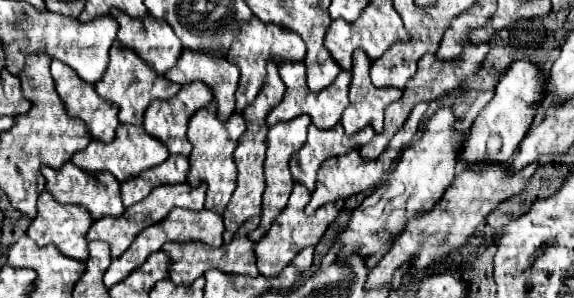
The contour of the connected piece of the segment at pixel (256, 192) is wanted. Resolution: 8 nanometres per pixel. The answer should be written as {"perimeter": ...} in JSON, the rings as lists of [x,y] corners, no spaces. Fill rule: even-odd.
{"perimeter":[[[268,64],[268,76],[266,76],[266,82],[264,82],[264,88],[260,90],[260,94],[256,96],[256,100],[244,108],[242,116],[246,120],[246,132],[242,134],[240,142],[238,142],[238,148],[234,152],[234,162],[236,162],[236,168],[238,168],[238,186],[232,194],[232,200],[228,202],[226,210],[224,210],[224,242],[222,244],[228,244],[232,240],[232,236],[236,234],[236,230],[240,228],[242,222],[246,222],[248,218],[254,218],[260,214],[260,204],[262,204],[262,192],[264,192],[264,172],[262,172],[262,162],[264,162],[264,148],[266,148],[266,134],[268,134],[268,126],[266,126],[266,114],[282,102],[282,96],[284,96],[284,82],[280,80],[278,76],[278,68],[276,64]]]}

